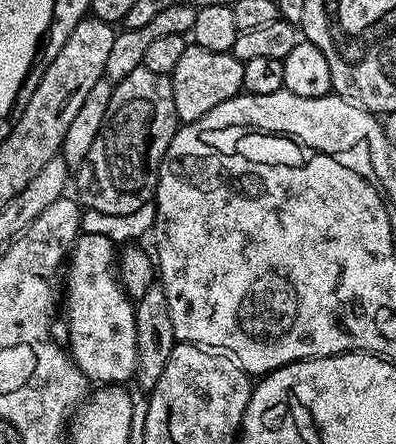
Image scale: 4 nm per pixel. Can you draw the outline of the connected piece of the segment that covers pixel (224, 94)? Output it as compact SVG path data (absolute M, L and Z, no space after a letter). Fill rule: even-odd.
M190 42L187 43L184 55L176 65L176 70L171 72L169 77L172 86L172 102L176 102L178 119L182 124L191 124L193 120L204 118L204 114L208 114L208 110L216 110L216 106L220 106L220 102L228 102L233 96L239 95L243 91L244 63L235 58L233 51L204 50L204 46Z

